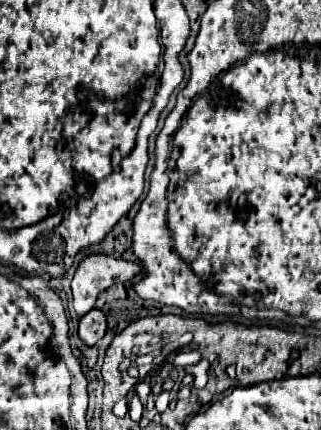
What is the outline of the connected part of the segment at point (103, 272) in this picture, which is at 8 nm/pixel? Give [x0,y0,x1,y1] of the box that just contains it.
[72,253,140,315]

